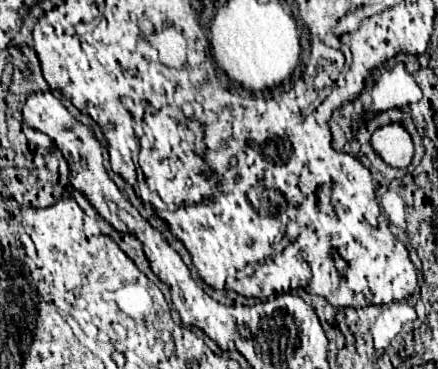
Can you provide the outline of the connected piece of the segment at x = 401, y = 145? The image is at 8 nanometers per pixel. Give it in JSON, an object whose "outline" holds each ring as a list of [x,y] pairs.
{"outline":[[[400,122],[380,126],[372,134],[370,144],[380,154],[380,158],[392,168],[402,168],[404,170],[412,162],[414,144],[412,144],[412,138],[410,138],[408,130]]]}

